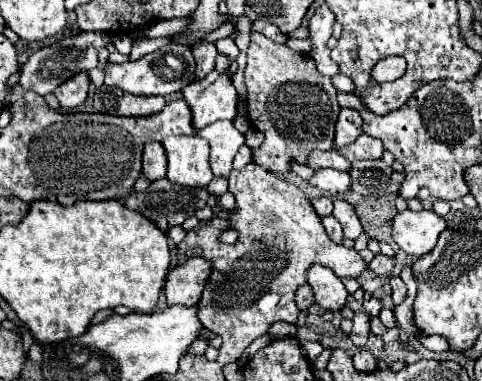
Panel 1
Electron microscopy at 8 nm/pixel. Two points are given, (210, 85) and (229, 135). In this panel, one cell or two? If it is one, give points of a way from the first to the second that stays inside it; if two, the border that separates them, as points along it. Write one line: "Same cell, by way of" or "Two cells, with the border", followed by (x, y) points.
Two cells, with the border (198, 131), (200, 129), (204, 129), (204, 127), (207, 127), (208, 125), (211, 125), (212, 123), (215, 123), (219, 120), (233, 120)

